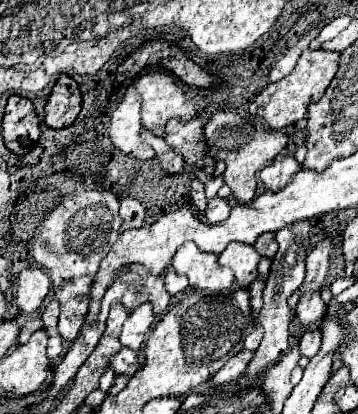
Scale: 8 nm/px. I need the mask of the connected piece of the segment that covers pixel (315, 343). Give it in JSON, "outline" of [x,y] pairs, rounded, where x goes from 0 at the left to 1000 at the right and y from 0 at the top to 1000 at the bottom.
{"outline":[[[858,797],[841,816],[835,816],[835,850],[841,860],[880,860],[885,845],[897,836],[897,802],[891,797]]]}

